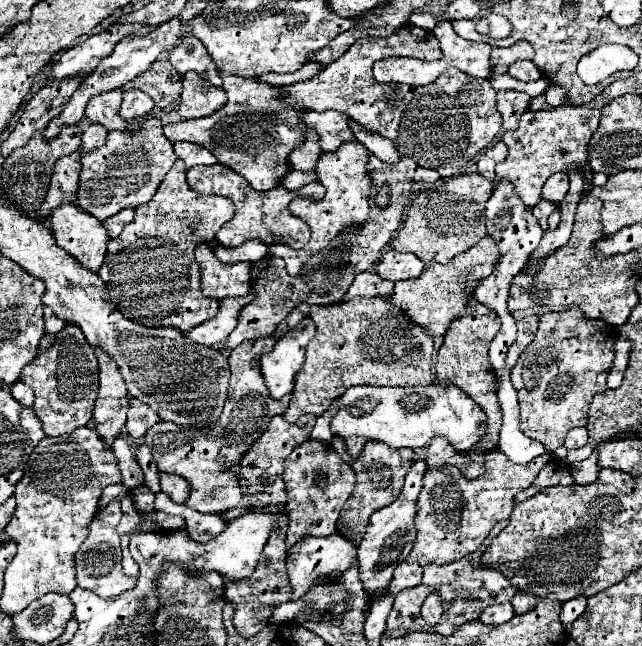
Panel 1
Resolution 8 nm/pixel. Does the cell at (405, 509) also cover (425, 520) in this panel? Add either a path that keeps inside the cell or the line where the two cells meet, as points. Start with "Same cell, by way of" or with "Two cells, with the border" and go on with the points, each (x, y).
Two cells, with the border (408, 556), (416, 540), (416, 530), (414, 527), (414, 519), (417, 513), (416, 501), (422, 490), (422, 479), (425, 475)

